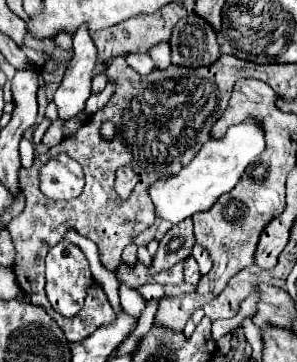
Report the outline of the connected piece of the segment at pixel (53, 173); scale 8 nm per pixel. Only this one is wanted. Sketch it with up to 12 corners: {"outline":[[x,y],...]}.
{"outline":[[67,155],[41,169],[41,191],[55,201],[81,195],[83,169]]}

